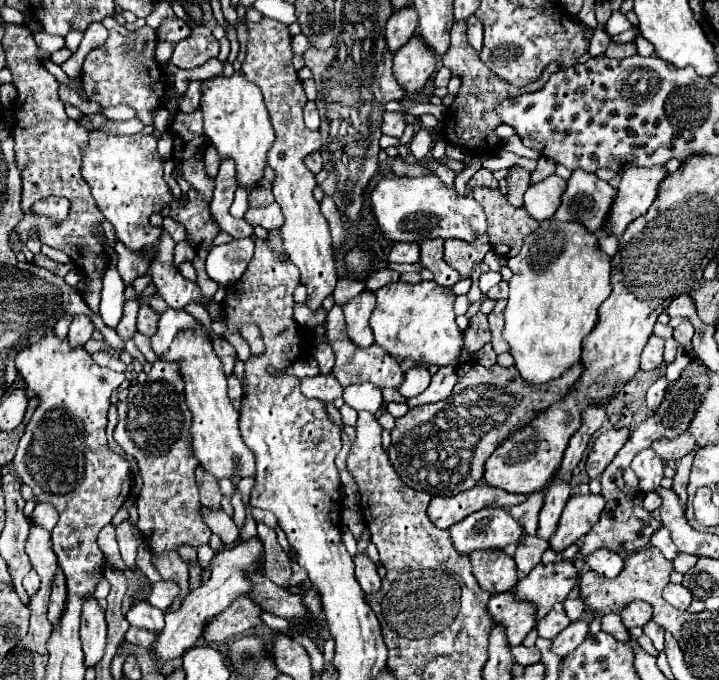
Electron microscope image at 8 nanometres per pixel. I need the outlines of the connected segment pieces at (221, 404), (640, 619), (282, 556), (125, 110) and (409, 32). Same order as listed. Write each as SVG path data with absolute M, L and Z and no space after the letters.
M180 332L164 360L180 360L186 382L186 404L194 416L190 428L192 452L200 460L202 468L216 480L256 476L256 460L240 436L238 412L226 396L226 374L212 350L212 340L208 340L204 332Z
M640 600L628 604L628 608L624 608L624 612L620 614L624 626L630 630L634 626L646 626L652 620L652 608Z
M258 524L258 536L264 542L266 548L266 570L264 576L272 580L280 588L290 588L290 576L292 576L292 566L290 558L282 550L282 546L276 540L276 532L268 528L266 524Z
M126 105L105 108L102 114L113 120L129 120L136 116L135 110Z
M412 6L402 8L400 12L394 12L386 22L386 44L390 52L400 50L416 32L418 16Z

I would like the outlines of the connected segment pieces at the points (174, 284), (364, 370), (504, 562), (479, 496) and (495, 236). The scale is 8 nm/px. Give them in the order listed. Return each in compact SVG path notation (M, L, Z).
M168 232L162 234L160 248L156 250L156 258L150 266L152 282L160 290L162 298L172 308L184 308L188 302L204 302L204 296L196 284L186 280L172 264L174 256L174 240L168 236Z
M332 306L332 310L326 316L324 322L324 334L326 334L326 342L332 346L334 356L336 356L336 364L334 364L334 376L338 378L338 382L346 388L352 384L360 384L360 382L374 382L378 388L398 388L404 380L404 372L400 370L400 364L396 358L390 358L378 344L372 344L372 348L356 348L346 332L344 332L344 316L342 316L342 308L340 306Z
M472 552L470 562L480 588L490 594L508 592L518 584L516 564L504 552L498 552L494 560L492 552Z
M478 484L476 488L456 496L434 496L428 506L428 516L434 526L444 530L482 508L508 508L522 504L524 500L526 496L516 496L498 488Z
M472 188L472 198L482 204L488 216L488 236L494 252L498 256L516 256L522 242L540 224L524 212L524 208L514 208L508 200L492 188Z

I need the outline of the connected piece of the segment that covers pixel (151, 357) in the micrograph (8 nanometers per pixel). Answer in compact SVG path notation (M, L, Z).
M137 331L135 336L133 337L133 341L149 363L153 364L158 360L158 357L156 356L156 354L154 354L154 351L150 346L149 337L142 335Z

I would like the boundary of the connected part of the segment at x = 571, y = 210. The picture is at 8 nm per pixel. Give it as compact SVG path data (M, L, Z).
M576 168L566 182L562 204L554 218L560 222L580 222L590 232L598 232L608 214L616 190L600 180L596 174L588 174Z

